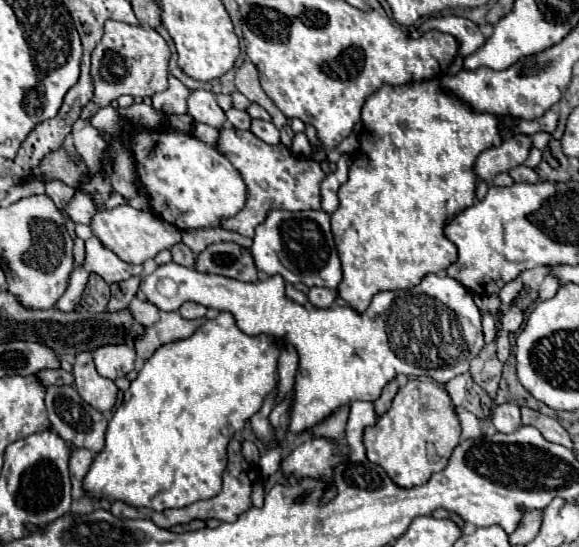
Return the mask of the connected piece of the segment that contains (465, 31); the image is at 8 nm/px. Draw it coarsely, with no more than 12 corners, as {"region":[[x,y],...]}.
{"region":[[459,16],[427,18],[415,34],[439,30],[459,42],[465,58],[485,44],[477,24]]}

